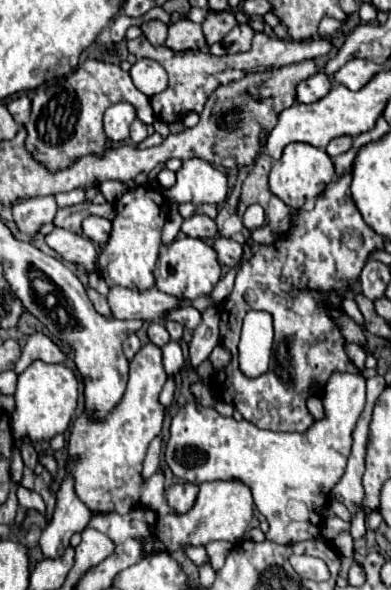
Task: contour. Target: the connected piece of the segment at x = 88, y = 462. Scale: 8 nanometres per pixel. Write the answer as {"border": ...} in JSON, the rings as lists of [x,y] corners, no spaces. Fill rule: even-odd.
{"border":[[[151,343],[141,347],[129,367],[131,373],[127,391],[105,421],[91,421],[89,413],[75,419],[69,441],[69,453],[77,457],[73,463],[75,493],[95,515],[125,515],[135,501],[141,501],[141,505],[153,509],[157,515],[179,515],[165,501],[165,473],[155,471],[147,481],[141,475],[147,447],[161,433],[163,425],[163,405],[159,403],[159,393],[167,381],[167,375],[163,371],[159,347]]]}

